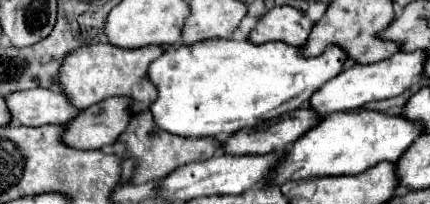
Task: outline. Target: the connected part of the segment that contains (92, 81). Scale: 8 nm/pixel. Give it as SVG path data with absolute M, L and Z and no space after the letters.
M96 43L96 45L84 45L78 47L74 53L70 53L60 69L58 81L60 89L70 95L72 103L80 109L86 109L90 105L96 105L108 97L114 95L130 95L134 99L132 111L140 113L154 103L158 97L158 87L148 79L148 67L154 59L162 55L162 45L146 45L140 49L122 49L110 43Z

